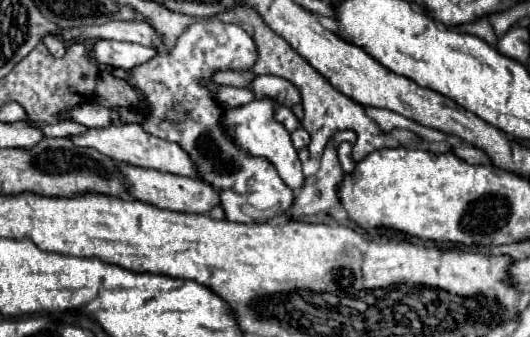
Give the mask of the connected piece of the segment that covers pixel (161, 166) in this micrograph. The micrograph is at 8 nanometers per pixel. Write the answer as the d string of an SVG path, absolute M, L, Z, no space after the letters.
M111 125L107 129L89 129L85 135L73 137L73 143L79 147L93 147L107 157L125 161L135 167L155 169L155 171L183 175L183 177L199 177L197 165L193 163L193 159L189 159L189 155L185 155L185 151L181 151L179 143L169 143L165 139L157 139L155 135L149 135L147 131L143 131L141 125Z

